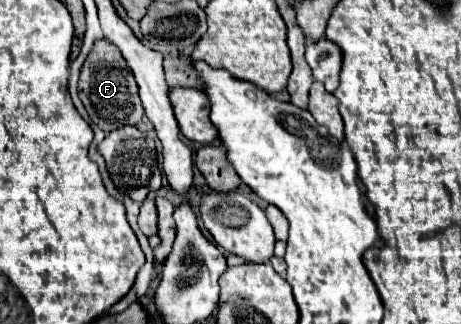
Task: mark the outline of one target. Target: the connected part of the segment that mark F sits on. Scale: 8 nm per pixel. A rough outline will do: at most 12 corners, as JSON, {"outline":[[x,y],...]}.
{"outline":[[95,42],[79,98],[109,134],[137,126],[143,104],[121,52]]}

